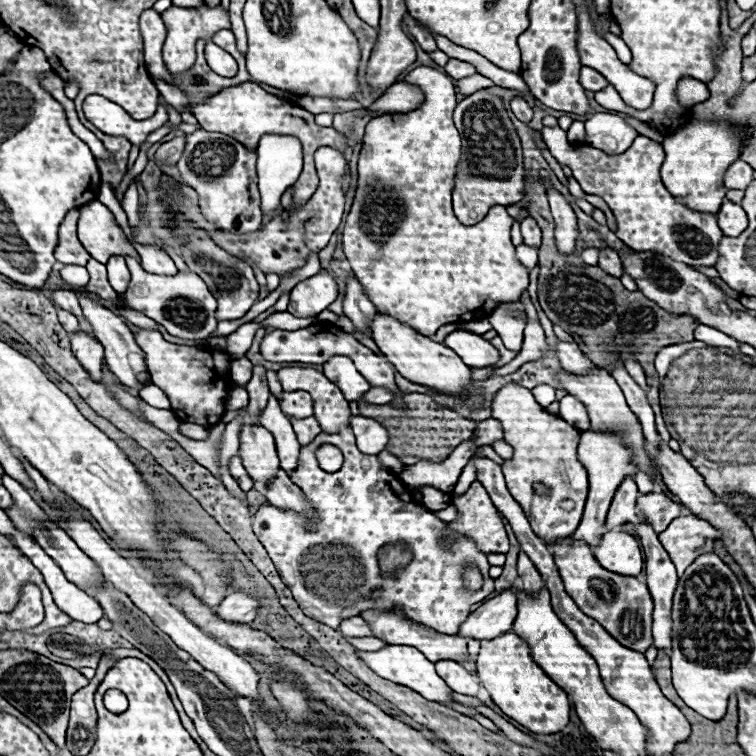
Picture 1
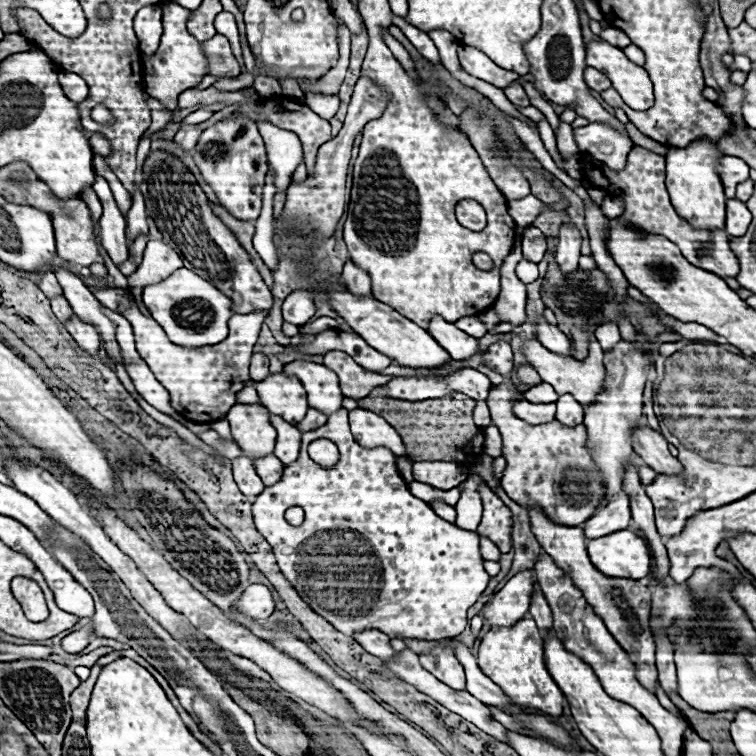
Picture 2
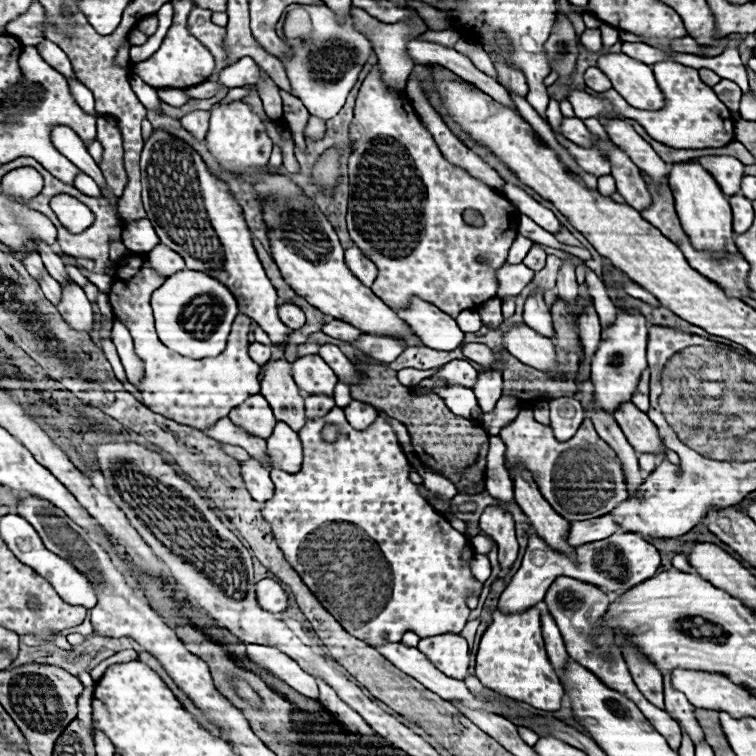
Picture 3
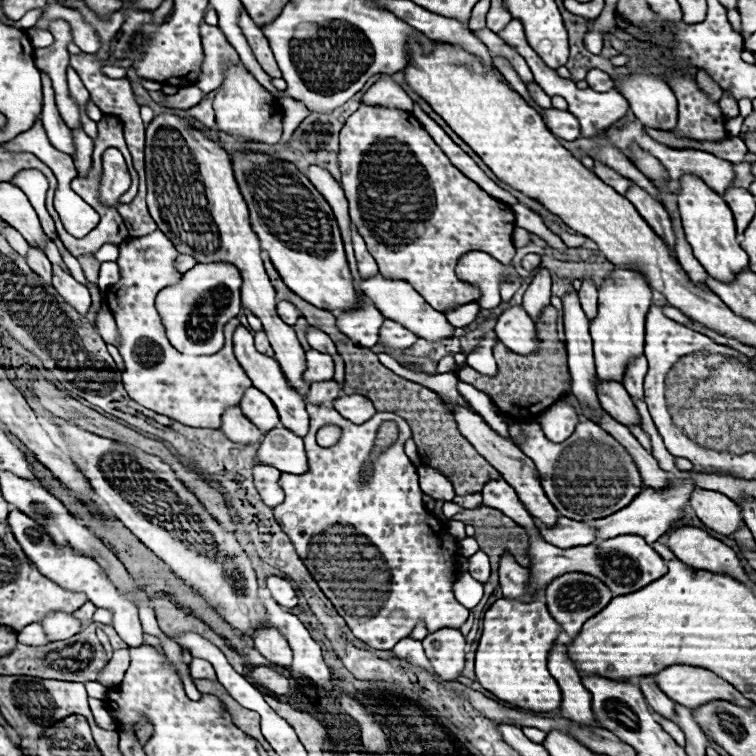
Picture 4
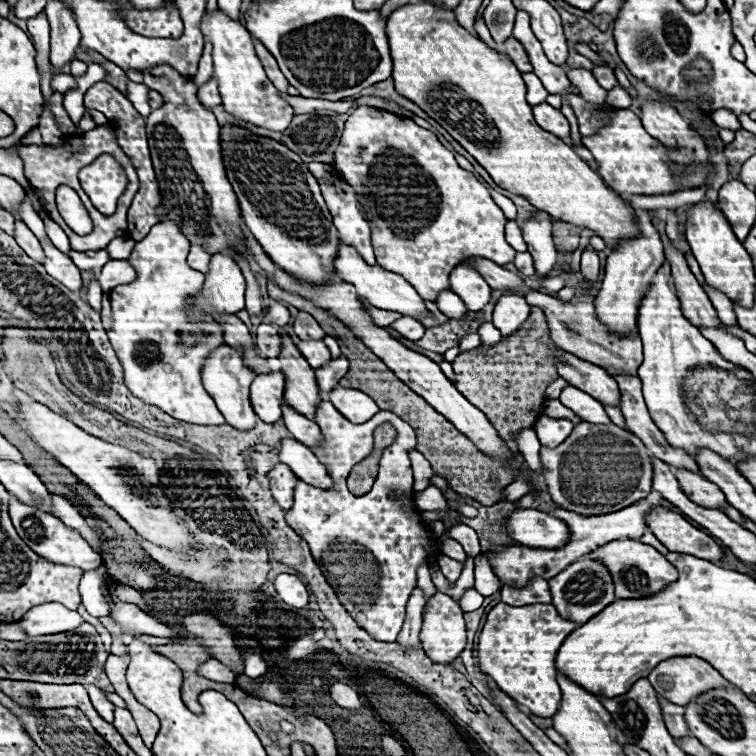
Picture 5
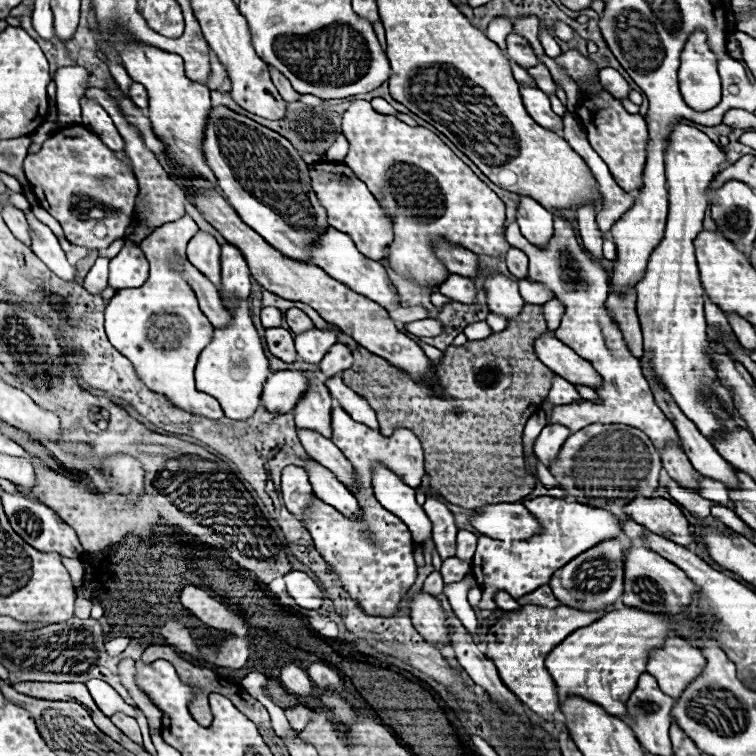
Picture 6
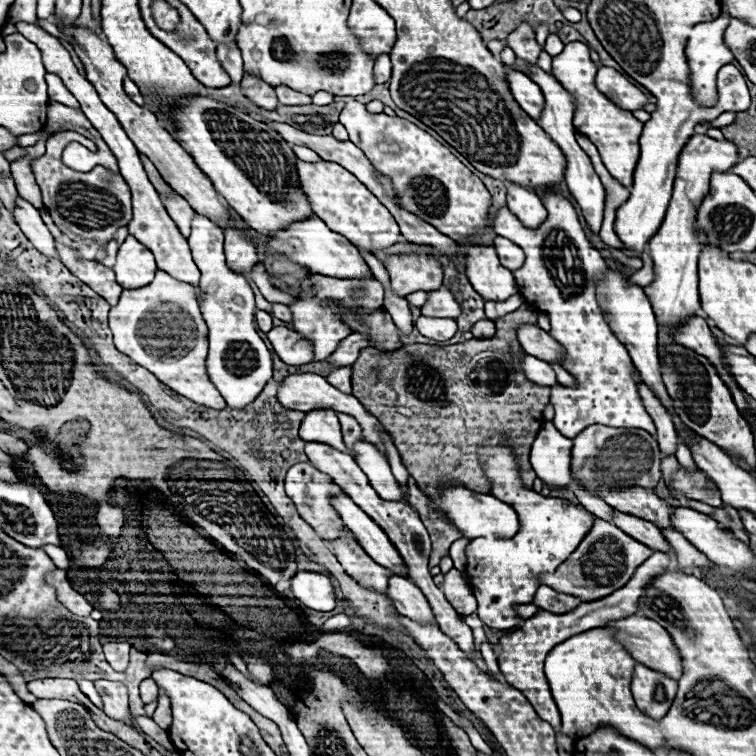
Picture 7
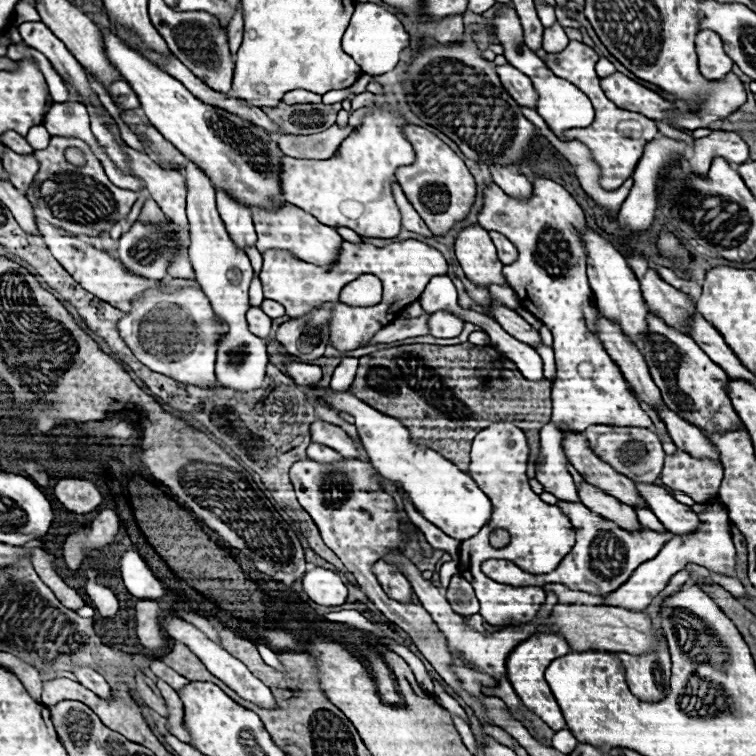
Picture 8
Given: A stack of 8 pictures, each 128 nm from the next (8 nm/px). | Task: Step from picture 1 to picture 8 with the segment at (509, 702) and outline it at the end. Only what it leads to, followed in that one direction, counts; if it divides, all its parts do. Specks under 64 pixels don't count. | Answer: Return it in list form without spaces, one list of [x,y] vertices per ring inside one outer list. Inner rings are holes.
[[[717,498],[706,504],[706,512],[698,514],[700,516],[700,528],[690,534],[690,536],[674,536],[672,540],[668,540],[656,558],[652,558],[650,562],[642,562],[636,572],[632,574],[632,578],[628,578],[628,582],[624,582],[624,586],[620,586],[620,590],[614,590],[612,594],[608,594],[604,598],[606,606],[624,606],[626,610],[646,610],[646,606],[652,602],[652,598],[664,590],[664,586],[668,584],[668,578],[672,578],[672,574],[676,574],[678,570],[682,570],[686,564],[700,564],[704,568],[708,568],[710,572],[718,572],[718,574],[726,574],[726,576],[736,576],[734,572],[734,564],[736,564],[736,550],[732,544],[732,536],[730,536],[730,526],[728,526],[728,514],[724,514],[724,506],[720,504]],[[534,632],[530,638],[526,638],[524,642],[520,642],[512,654],[508,654],[506,658],[506,672],[508,672],[508,680],[512,682],[516,694],[520,696],[520,700],[524,702],[524,706],[528,706],[534,714],[538,714],[554,732],[556,730],[562,730],[566,726],[564,718],[562,718],[562,712],[544,680],[544,670],[548,668],[548,664],[558,658],[558,656],[564,656],[566,652],[570,652],[570,646],[568,642],[554,634],[554,632]]]

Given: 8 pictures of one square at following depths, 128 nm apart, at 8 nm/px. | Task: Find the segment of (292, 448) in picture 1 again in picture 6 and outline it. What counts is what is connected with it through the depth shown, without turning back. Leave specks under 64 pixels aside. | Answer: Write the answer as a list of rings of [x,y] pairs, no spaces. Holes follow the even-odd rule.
[[[306,460],[306,464],[302,468],[308,472],[308,480],[318,498],[328,502],[342,514],[348,514],[348,516],[360,514],[360,506],[358,506],[356,498],[346,490],[346,486],[328,468],[320,466],[314,460]]]

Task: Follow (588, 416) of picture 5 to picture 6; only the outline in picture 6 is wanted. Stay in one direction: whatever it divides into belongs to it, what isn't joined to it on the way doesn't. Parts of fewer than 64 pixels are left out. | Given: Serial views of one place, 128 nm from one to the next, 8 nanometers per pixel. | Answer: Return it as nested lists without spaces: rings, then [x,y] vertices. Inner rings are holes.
[[[554,376],[552,388],[550,388],[550,396],[548,396],[550,408],[552,408],[552,406],[560,406],[560,404],[568,404],[568,402],[578,402],[578,400],[582,400],[582,398],[580,398],[580,394],[576,392],[574,384],[566,382],[566,380],[560,378],[560,376]]]

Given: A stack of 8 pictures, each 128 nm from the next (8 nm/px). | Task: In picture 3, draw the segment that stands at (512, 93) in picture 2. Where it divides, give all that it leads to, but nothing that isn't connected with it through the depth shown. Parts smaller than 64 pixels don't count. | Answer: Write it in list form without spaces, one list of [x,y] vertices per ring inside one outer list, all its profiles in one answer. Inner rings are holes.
[[[492,58],[492,60],[494,60],[494,64],[496,64],[496,68],[498,68],[500,82],[502,82],[508,90],[516,92],[518,96],[526,96],[526,94],[528,94],[528,84],[526,84],[524,74],[522,74],[520,70],[516,70],[516,68],[512,68],[512,66],[508,66],[508,64],[496,60],[496,58]]]

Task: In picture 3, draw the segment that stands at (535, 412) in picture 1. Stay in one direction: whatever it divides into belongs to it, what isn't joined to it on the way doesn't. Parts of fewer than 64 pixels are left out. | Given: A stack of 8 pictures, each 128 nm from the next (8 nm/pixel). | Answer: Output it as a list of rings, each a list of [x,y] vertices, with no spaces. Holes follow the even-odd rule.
[[[520,412],[512,422],[500,428],[498,436],[506,444],[506,466],[512,468],[522,464],[530,470],[542,496],[568,522],[604,516],[628,498],[620,460],[596,434],[590,418],[580,424],[578,432],[570,440],[558,442],[550,426],[538,424],[530,412]]]

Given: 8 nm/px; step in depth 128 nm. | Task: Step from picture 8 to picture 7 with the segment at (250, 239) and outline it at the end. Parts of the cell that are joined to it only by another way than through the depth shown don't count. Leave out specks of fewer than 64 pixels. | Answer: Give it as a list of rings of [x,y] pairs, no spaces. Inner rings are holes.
[[[232,228],[226,232],[224,254],[226,254],[228,266],[244,276],[248,276],[250,270],[254,268],[254,264],[258,262],[254,244],[240,230],[232,230]]]

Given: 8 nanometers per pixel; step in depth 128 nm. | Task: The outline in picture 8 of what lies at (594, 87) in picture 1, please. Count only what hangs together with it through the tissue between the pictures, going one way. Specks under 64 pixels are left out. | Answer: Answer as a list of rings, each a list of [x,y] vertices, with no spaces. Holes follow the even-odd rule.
[[[614,72],[606,78],[600,78],[600,86],[604,94],[616,102],[616,106],[632,112],[640,112],[652,120],[664,120],[664,110],[666,108],[678,108],[686,110],[684,104],[680,102],[668,102],[660,94],[640,86],[638,82],[630,80],[628,76]]]

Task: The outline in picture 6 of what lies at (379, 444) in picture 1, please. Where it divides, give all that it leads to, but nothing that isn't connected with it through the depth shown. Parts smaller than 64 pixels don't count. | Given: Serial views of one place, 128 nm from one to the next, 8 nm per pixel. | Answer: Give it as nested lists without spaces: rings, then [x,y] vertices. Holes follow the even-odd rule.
[[[340,374],[328,378],[324,384],[326,384],[326,388],[330,390],[332,398],[338,400],[340,406],[342,406],[356,422],[364,422],[366,426],[374,426],[374,430],[378,430],[376,412],[372,410],[372,406],[370,406],[364,398],[360,398],[360,394],[356,394],[354,390],[350,390],[350,388],[342,382]]]

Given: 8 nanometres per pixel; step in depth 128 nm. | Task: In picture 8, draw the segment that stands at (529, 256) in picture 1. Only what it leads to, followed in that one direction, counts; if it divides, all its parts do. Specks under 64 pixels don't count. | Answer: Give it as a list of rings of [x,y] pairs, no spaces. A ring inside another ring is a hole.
[[[418,240],[392,242],[384,248],[374,248],[370,244],[356,246],[344,242],[340,258],[332,266],[314,266],[308,262],[300,262],[288,252],[264,252],[262,256],[264,256],[264,266],[260,272],[260,282],[262,282],[264,298],[280,302],[290,318],[302,318],[304,314],[310,314],[314,308],[332,304],[330,310],[332,316],[328,320],[330,346],[334,346],[340,352],[360,348],[364,342],[368,342],[380,328],[396,320],[410,302],[420,298],[430,278],[446,274],[448,268],[444,256],[436,248]],[[362,274],[374,274],[380,278],[384,286],[382,300],[376,306],[368,306],[368,308],[354,308],[342,304],[338,298],[340,290]]]

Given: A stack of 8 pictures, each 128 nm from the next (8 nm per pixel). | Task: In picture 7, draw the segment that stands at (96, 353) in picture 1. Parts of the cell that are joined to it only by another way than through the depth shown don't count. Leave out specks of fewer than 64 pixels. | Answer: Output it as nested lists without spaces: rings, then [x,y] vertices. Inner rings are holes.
[[[18,196],[14,216],[16,216],[16,222],[20,224],[22,232],[26,234],[26,238],[36,246],[36,250],[40,250],[42,254],[50,254],[50,258],[58,258],[54,238],[48,232],[46,224],[42,222],[40,212],[30,202],[26,202],[24,198]]]

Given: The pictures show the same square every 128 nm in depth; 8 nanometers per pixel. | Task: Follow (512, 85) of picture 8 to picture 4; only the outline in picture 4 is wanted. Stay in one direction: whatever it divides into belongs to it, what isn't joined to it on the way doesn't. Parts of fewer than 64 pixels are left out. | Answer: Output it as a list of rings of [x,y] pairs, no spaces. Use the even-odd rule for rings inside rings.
[[[550,108],[550,110],[544,110],[546,112],[546,120],[548,120],[548,126],[550,130],[558,136],[558,138],[564,138],[564,140],[576,140],[580,138],[580,124],[578,124],[578,118],[566,110],[556,110],[556,108]]]

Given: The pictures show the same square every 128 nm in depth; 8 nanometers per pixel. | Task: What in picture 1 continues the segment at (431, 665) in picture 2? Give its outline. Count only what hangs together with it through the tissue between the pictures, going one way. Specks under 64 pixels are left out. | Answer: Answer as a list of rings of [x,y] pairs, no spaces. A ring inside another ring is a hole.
[[[440,660],[436,662],[436,672],[440,674],[440,678],[444,678],[444,682],[448,684],[450,690],[464,694],[464,696],[478,696],[480,692],[480,684],[478,680],[468,674],[468,670],[464,666],[460,666],[454,660]]]

